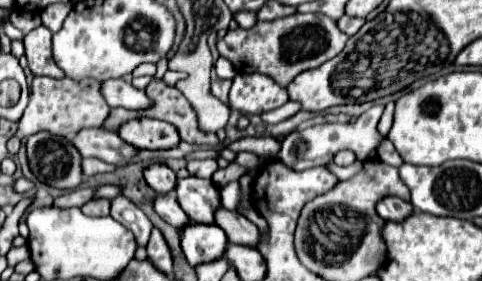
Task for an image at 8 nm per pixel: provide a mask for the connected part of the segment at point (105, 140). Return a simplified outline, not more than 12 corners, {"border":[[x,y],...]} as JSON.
{"border":[[80,130],[72,142],[84,158],[126,166],[138,154],[116,132]]}

